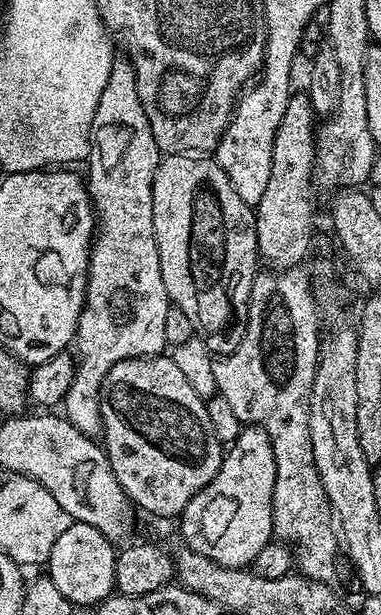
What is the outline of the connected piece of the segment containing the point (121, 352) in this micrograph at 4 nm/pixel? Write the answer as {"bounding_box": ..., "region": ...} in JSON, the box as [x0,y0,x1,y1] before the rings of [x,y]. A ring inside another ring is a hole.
{"bounding_box":[63,56,171,439],"region":[[[125,56],[114,57],[111,76],[107,78],[107,88],[103,90],[103,96],[99,98],[99,108],[95,110],[93,148],[87,159],[88,166],[90,165],[89,174],[87,173],[87,185],[89,187],[89,196],[93,200],[97,228],[93,239],[93,248],[89,251],[89,279],[85,285],[85,303],[77,321],[77,332],[75,335],[75,347],[77,346],[77,350],[75,349],[75,361],[77,367],[75,368],[75,376],[71,380],[71,388],[67,388],[67,396],[63,403],[63,417],[71,424],[75,424],[75,428],[79,428],[79,432],[83,432],[88,438],[96,439],[102,433],[101,385],[107,376],[107,372],[111,372],[111,368],[115,368],[115,364],[119,364],[128,358],[152,358],[160,355],[164,351],[161,349],[166,349],[167,346],[163,331],[165,330],[167,308],[171,303],[167,296],[167,288],[163,284],[163,268],[159,264],[159,248],[157,247],[155,228],[153,227],[153,181],[162,157],[160,148],[155,144],[155,132],[151,132],[151,120],[147,120],[147,112],[143,108],[143,100],[139,100],[139,84],[137,83],[133,63]]]}

